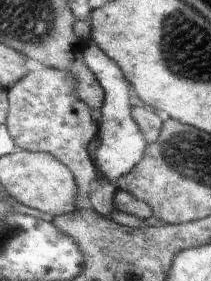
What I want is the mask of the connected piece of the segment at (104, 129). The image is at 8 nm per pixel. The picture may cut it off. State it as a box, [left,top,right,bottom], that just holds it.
[84,43,147,182]

